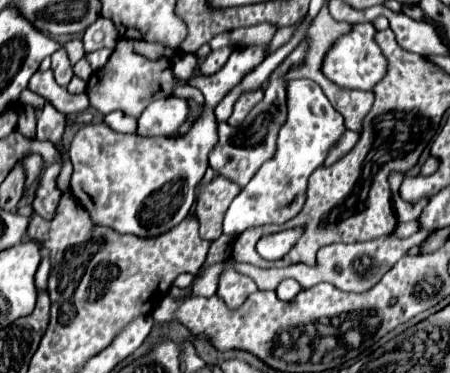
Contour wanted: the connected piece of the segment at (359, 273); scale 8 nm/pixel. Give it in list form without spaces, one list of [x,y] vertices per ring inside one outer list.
[[[421,229],[417,231],[415,235],[407,237],[407,239],[399,239],[395,235],[383,235],[383,237],[377,237],[373,241],[363,241],[363,243],[349,243],[349,245],[343,245],[343,243],[337,243],[337,245],[327,245],[323,249],[317,251],[317,261],[315,265],[291,265],[291,267],[283,267],[283,269],[261,269],[261,267],[253,267],[253,265],[245,265],[245,263],[235,263],[235,271],[241,273],[241,275],[247,275],[251,277],[257,287],[261,291],[265,289],[275,289],[277,287],[277,281],[283,281],[287,277],[293,277],[299,281],[299,285],[303,289],[309,289],[317,283],[331,283],[335,285],[337,289],[341,291],[347,291],[347,293],[365,293],[369,291],[371,287],[375,287],[383,275],[413,247],[413,245],[419,245],[423,239],[427,237],[427,231]]]

